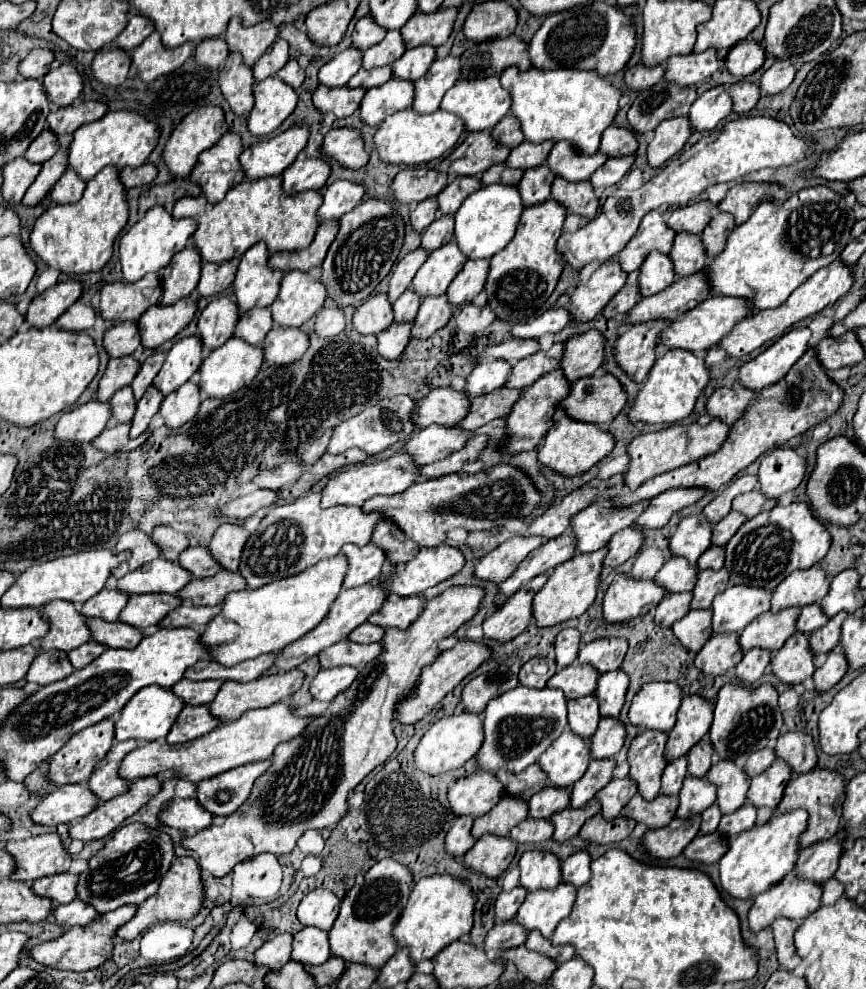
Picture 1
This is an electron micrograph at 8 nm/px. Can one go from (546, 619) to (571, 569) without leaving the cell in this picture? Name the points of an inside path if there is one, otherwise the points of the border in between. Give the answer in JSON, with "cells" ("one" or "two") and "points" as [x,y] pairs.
{"cells":"one","points":[[563,595]]}

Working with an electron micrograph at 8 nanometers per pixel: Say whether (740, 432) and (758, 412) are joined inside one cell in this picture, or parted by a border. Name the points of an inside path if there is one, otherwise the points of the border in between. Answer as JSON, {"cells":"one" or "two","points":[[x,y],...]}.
{"cells":"one","points":[[750,424]]}

